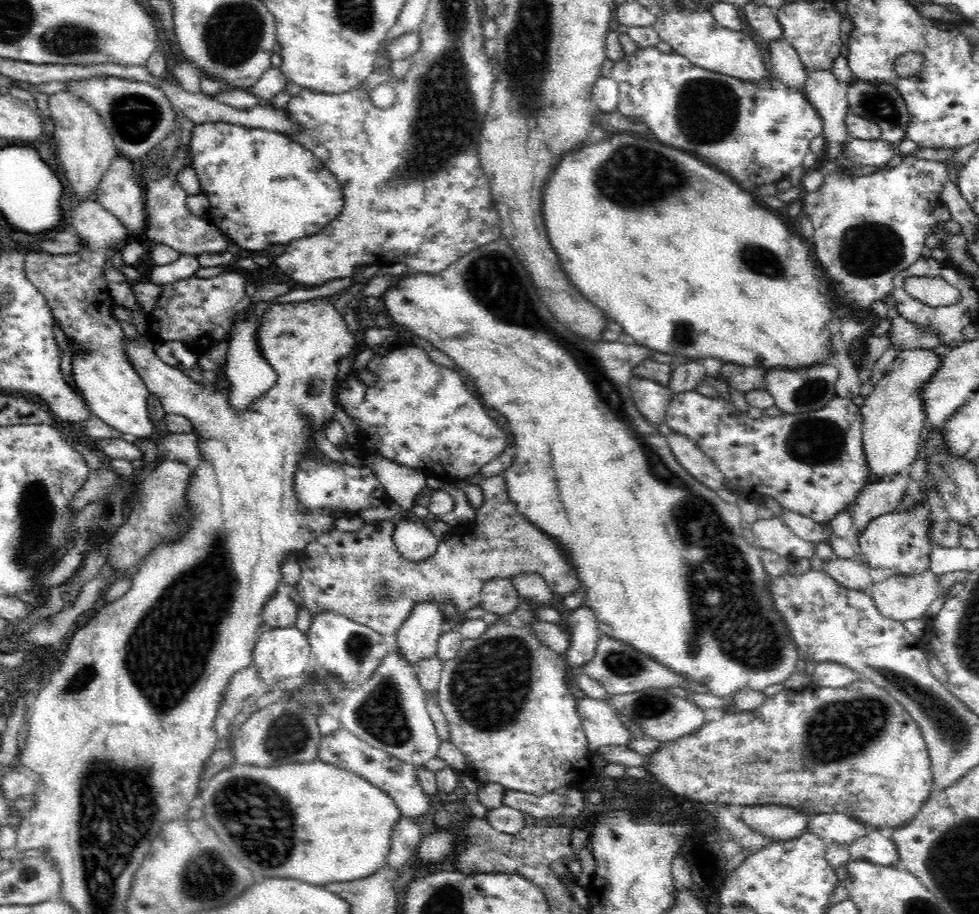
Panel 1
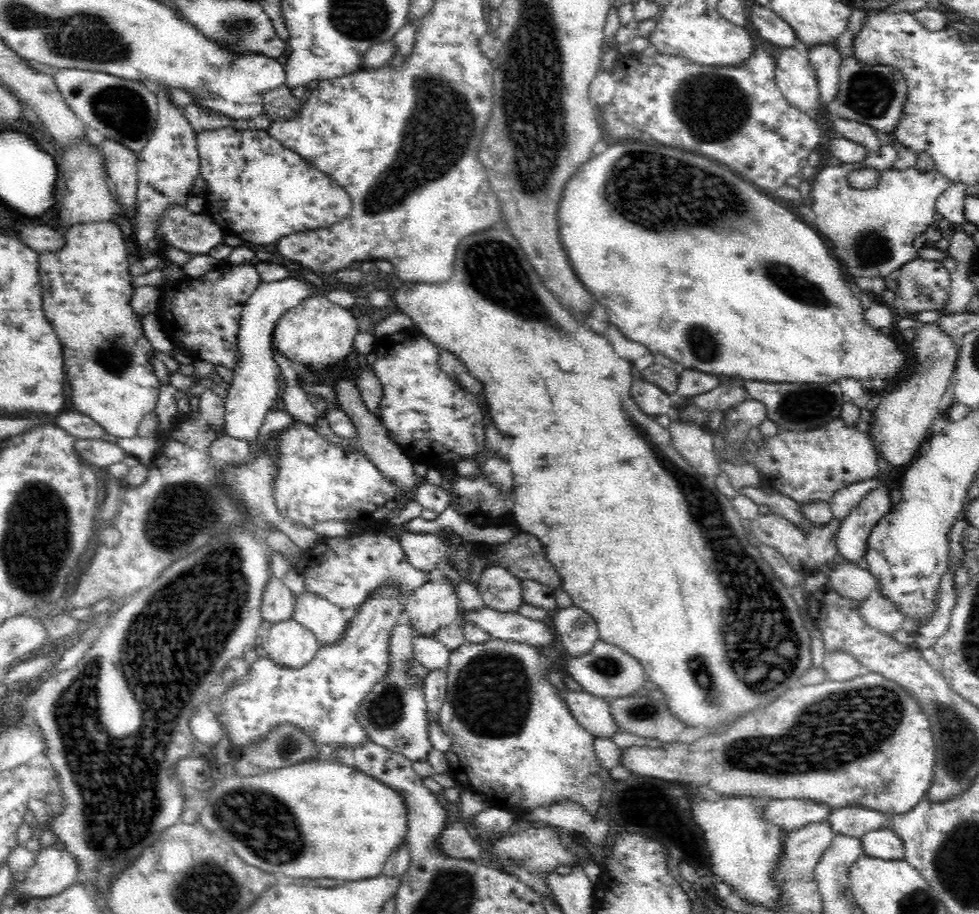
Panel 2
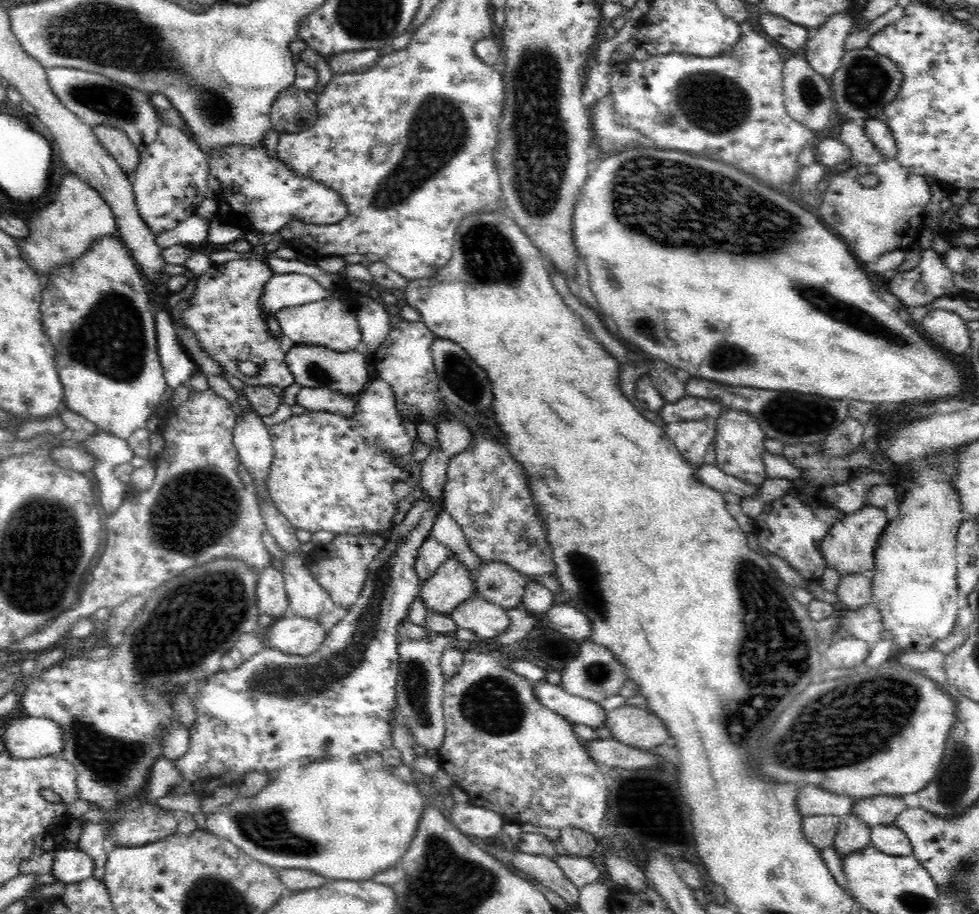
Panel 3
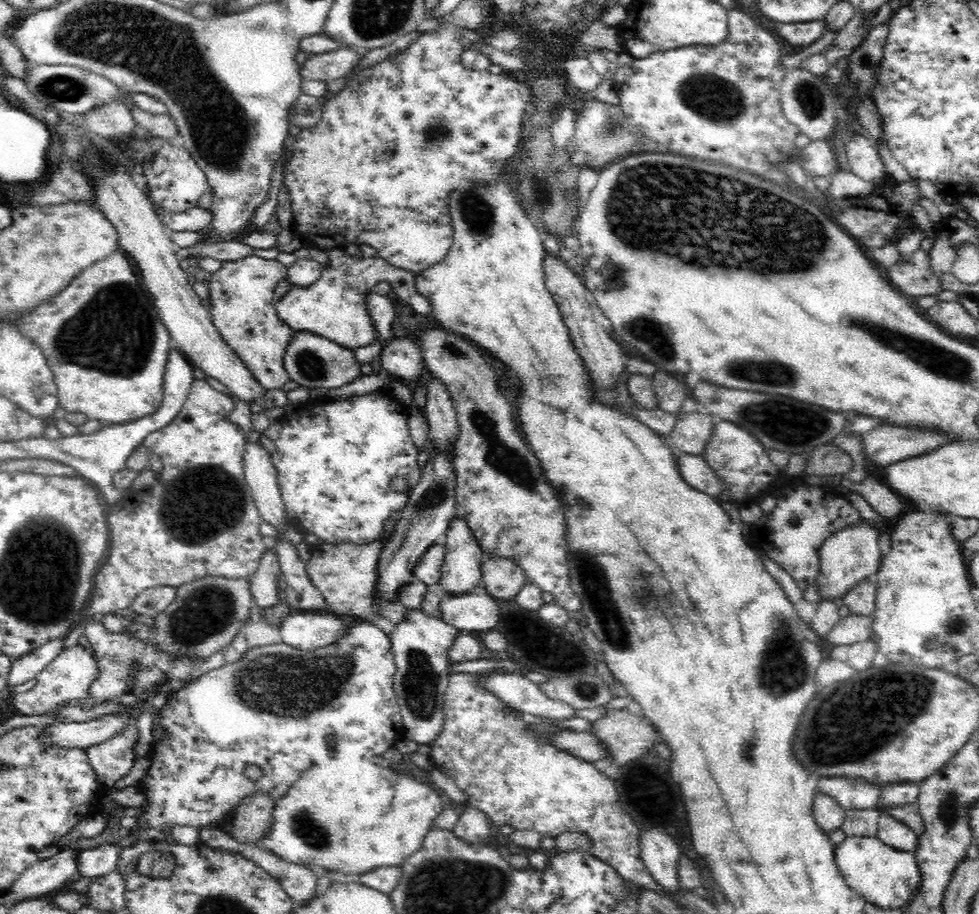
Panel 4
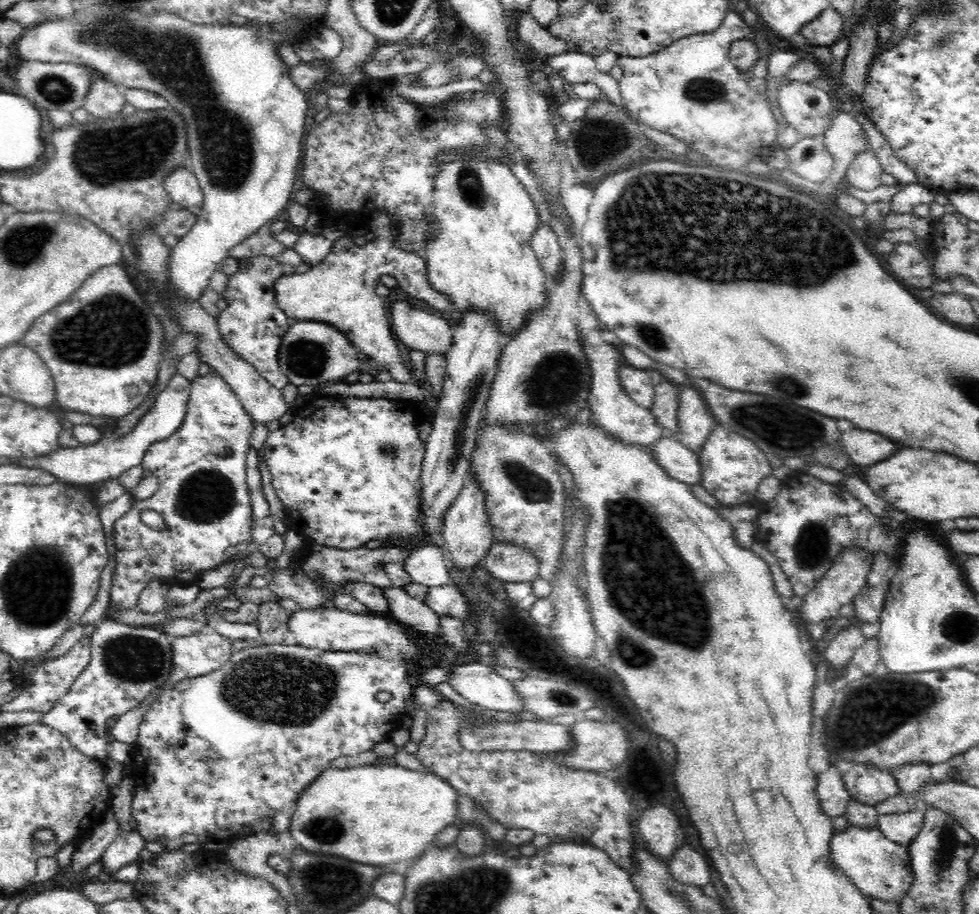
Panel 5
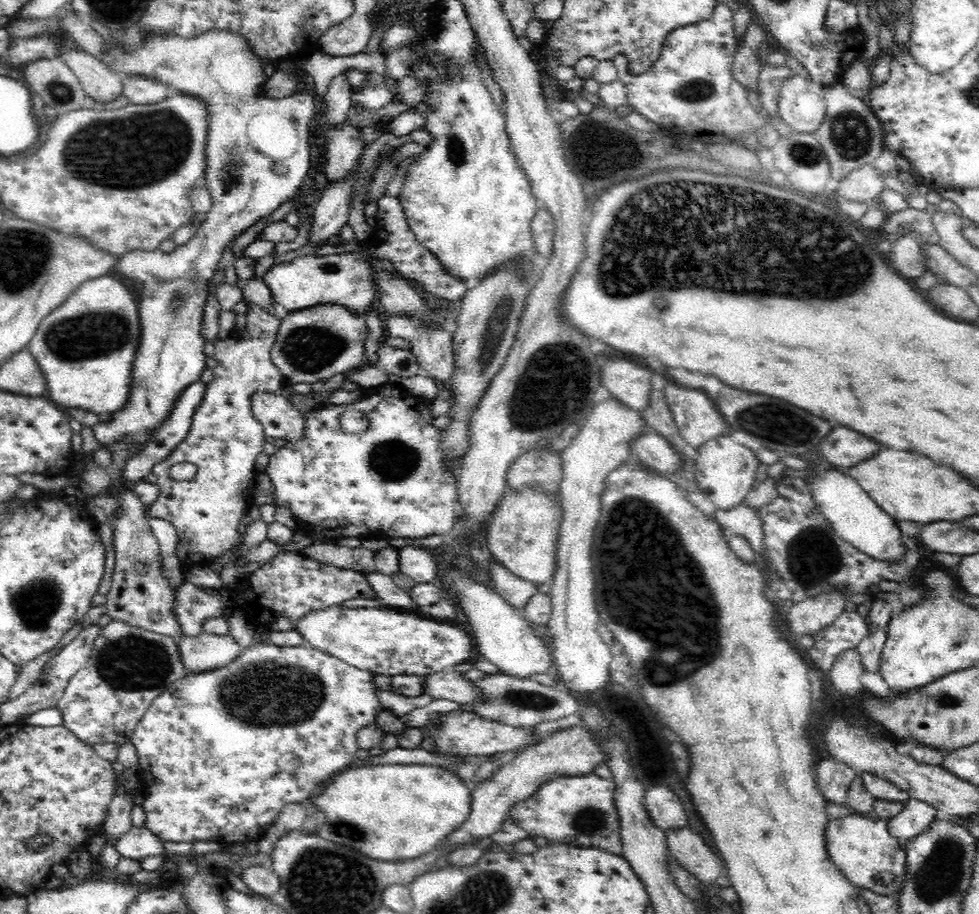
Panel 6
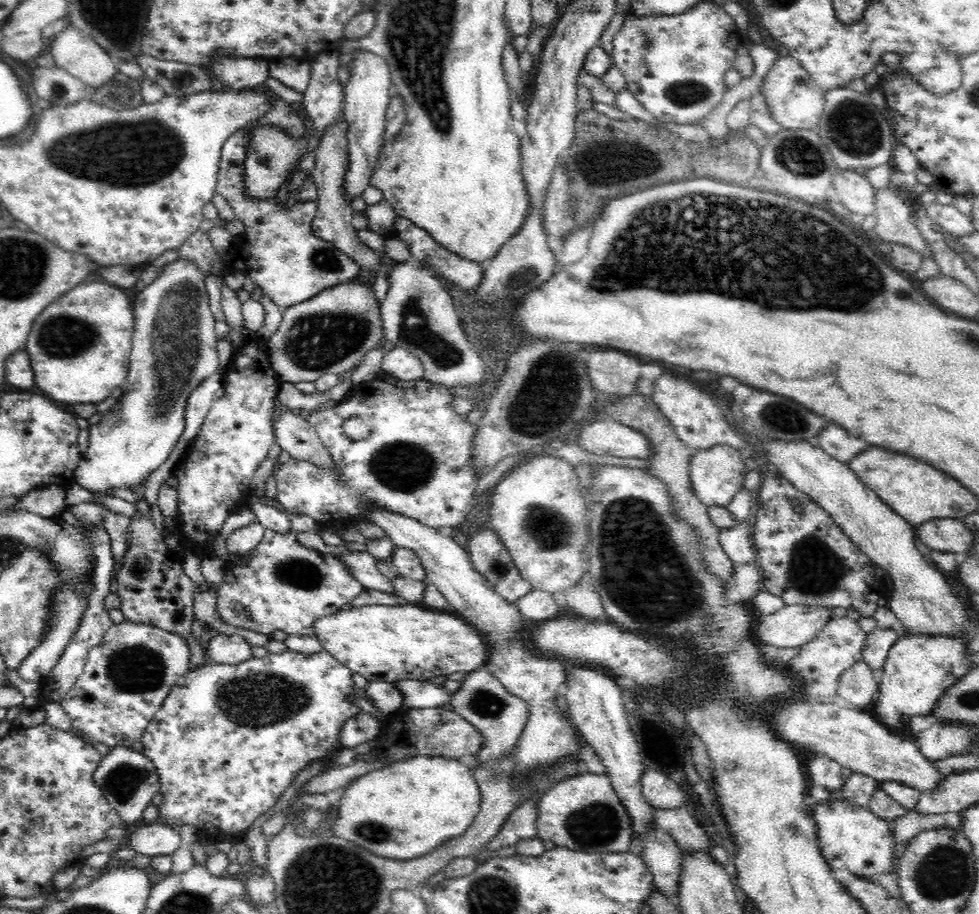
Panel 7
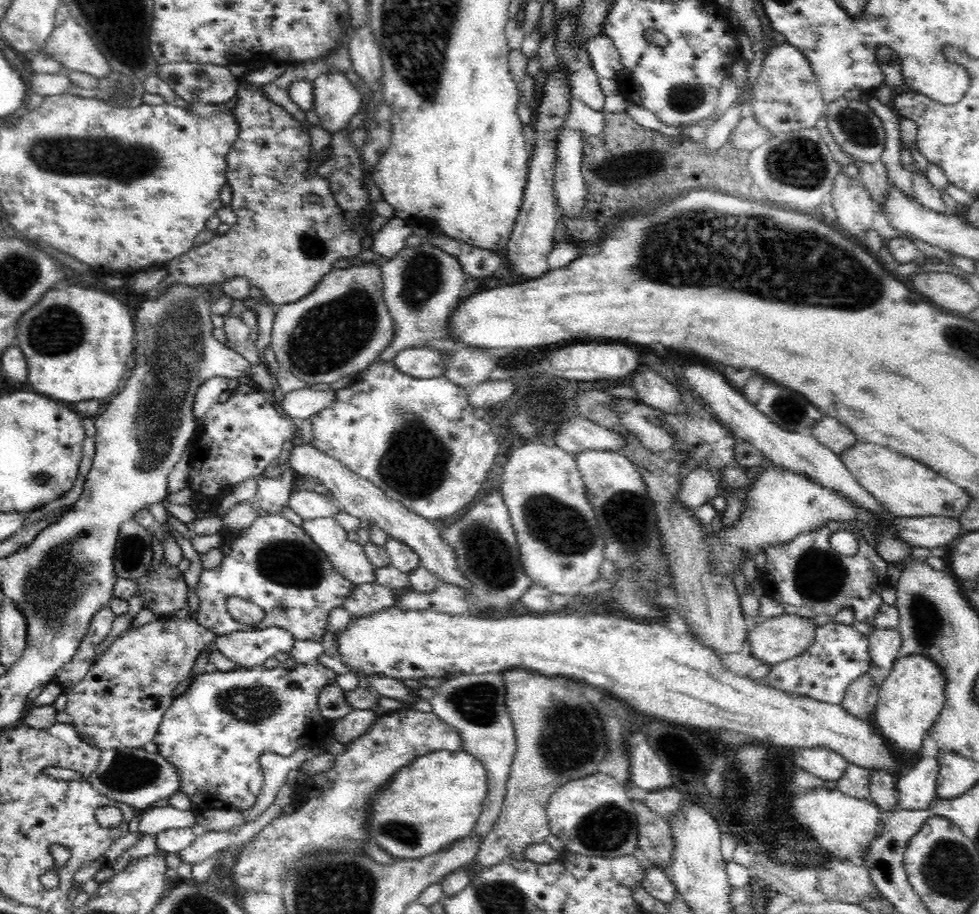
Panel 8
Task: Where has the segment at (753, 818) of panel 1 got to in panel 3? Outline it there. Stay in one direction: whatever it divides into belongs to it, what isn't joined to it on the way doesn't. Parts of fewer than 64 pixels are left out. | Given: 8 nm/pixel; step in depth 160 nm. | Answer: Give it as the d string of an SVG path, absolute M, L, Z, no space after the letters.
M814 784L802 785L796 798L802 818L827 814L843 817L852 812L855 802L848 795L832 793Z

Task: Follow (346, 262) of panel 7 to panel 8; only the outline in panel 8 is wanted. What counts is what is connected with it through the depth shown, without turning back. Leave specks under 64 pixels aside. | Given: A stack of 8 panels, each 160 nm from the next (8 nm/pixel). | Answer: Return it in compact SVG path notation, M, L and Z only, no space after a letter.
M239 82L236 92L238 101L233 112L240 134L228 152L226 172L227 183L233 190L230 205L237 216L236 224L225 235L215 235L209 243L192 247L166 265L175 284L198 286L223 283L236 276L247 278L252 286L262 290L277 311L282 305L310 294L325 274L336 269L336 260L356 256L363 249L361 237L346 220L329 182L316 172L308 172L314 158L309 132L282 106L264 97L256 85Z

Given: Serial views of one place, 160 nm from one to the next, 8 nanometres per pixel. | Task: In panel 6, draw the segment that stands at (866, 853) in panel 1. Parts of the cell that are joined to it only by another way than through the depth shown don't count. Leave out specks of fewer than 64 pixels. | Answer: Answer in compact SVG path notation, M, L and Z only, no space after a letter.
M909 798L900 814L896 814L894 818L884 819L884 821L892 836L906 841L923 833L938 817L940 814L936 807L924 801Z

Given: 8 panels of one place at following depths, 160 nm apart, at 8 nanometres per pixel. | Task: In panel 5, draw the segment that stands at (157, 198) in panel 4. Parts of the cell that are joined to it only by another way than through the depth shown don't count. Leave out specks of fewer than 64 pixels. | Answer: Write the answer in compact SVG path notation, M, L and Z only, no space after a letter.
M184 167L177 169L164 179L164 190L170 195L172 202L182 204L185 208L203 205L203 190L196 176Z

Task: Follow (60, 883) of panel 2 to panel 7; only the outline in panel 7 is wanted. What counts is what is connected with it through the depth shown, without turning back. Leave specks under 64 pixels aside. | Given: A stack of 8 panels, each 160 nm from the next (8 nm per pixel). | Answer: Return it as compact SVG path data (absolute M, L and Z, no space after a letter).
M162 823L139 824L129 831L128 846L137 854L160 857L181 847L180 833Z

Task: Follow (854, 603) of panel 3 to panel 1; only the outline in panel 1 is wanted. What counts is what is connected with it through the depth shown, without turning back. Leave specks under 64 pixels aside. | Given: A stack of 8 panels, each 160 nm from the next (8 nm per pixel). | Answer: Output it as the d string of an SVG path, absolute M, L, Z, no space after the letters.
M852 559L830 560L823 564L823 570L838 585L851 590L865 591L873 584L870 567L866 563L858 564Z

